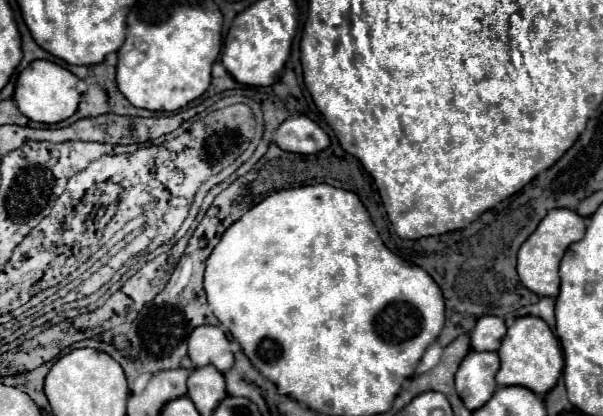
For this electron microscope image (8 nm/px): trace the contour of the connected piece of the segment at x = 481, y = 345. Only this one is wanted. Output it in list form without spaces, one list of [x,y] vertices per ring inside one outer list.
[[[482,316],[476,328],[470,332],[472,348],[476,352],[494,352],[500,348],[500,340],[506,336],[506,324],[498,316]]]

